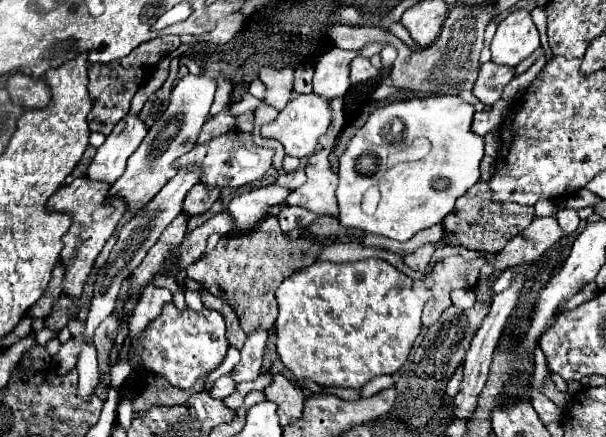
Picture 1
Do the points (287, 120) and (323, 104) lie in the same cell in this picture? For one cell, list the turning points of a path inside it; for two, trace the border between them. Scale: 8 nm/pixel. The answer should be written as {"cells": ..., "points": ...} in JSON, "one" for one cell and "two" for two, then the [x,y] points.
{"cells":"one","points":[[290,124]]}

